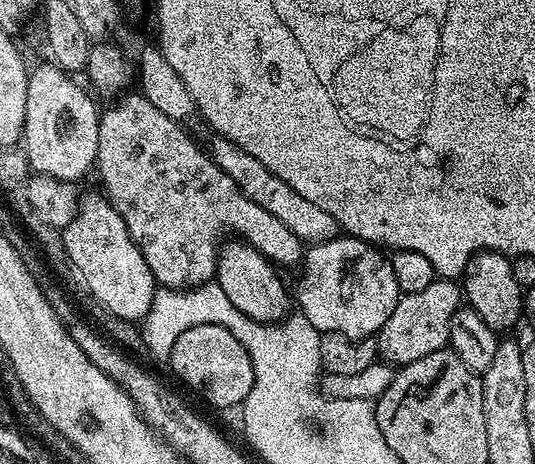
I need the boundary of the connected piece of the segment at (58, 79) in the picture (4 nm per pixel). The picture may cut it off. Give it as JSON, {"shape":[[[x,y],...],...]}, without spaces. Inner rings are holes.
{"shape":[[[45,61],[27,77],[25,125],[21,149],[27,154],[27,166],[36,175],[75,183],[95,167],[100,108],[87,96],[88,88],[74,83],[68,72],[52,61]]]}

